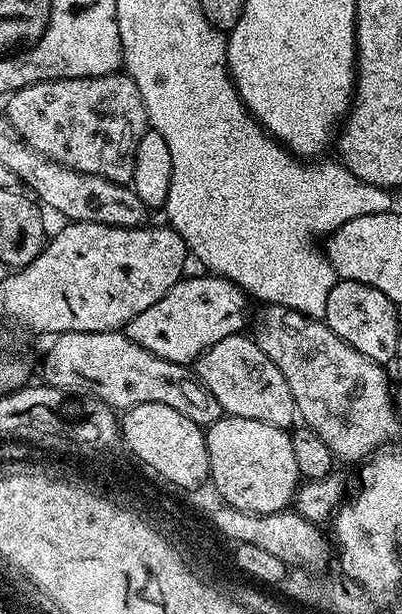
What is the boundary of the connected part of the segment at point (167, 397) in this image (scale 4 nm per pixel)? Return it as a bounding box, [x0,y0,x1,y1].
[42,332,224,427]

